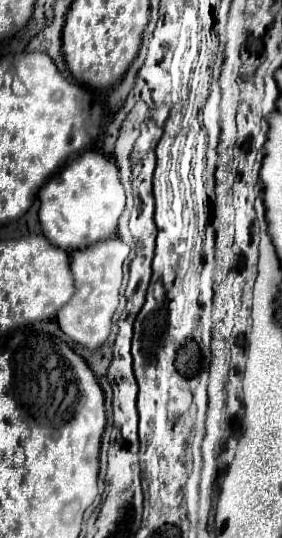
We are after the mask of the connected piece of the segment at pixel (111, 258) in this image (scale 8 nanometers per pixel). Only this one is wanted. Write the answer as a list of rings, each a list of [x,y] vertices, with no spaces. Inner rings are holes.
[[[118,237],[98,241],[94,245],[88,245],[84,249],[74,251],[72,255],[72,273],[74,273],[74,285],[76,291],[72,299],[58,309],[56,321],[60,329],[74,339],[78,345],[88,349],[98,349],[110,335],[112,329],[112,315],[120,301],[120,287],[124,279],[124,261],[130,253],[130,247],[120,241]]]

